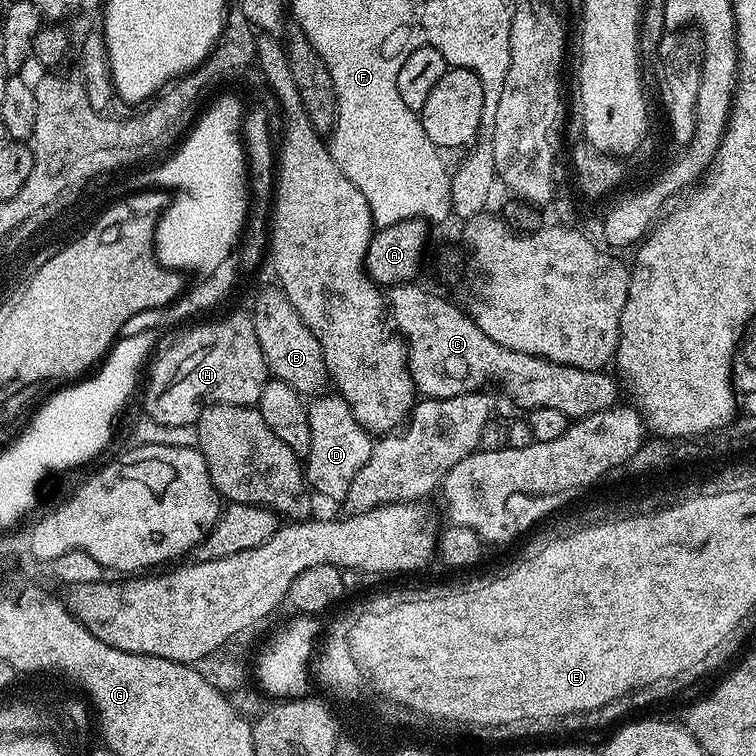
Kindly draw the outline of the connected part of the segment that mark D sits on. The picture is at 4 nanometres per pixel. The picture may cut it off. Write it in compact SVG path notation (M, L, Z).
M320 394L315 397L316 400L307 405L308 417L310 418L310 450L306 457L306 479L310 485L311 491L317 497L325 496L328 500L343 501L350 490L350 482L366 466L366 458L370 458L370 450L374 443L373 437L360 426L360 423L354 418L350 406L339 394Z

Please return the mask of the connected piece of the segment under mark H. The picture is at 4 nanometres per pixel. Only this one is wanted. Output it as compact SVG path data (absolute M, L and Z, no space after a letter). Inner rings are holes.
M247 311L232 312L221 320L188 328L172 337L162 348L163 346L157 351L158 356L153 357L148 389L144 392L143 411L150 418L154 418L154 422L162 422L165 426L186 426L195 424L202 410L211 404L259 405L262 386L270 379L270 373L262 354L262 346L258 346L254 322Z

